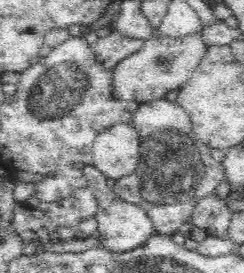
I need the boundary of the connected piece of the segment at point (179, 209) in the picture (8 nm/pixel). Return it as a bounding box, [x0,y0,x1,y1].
[112,99,225,238]

